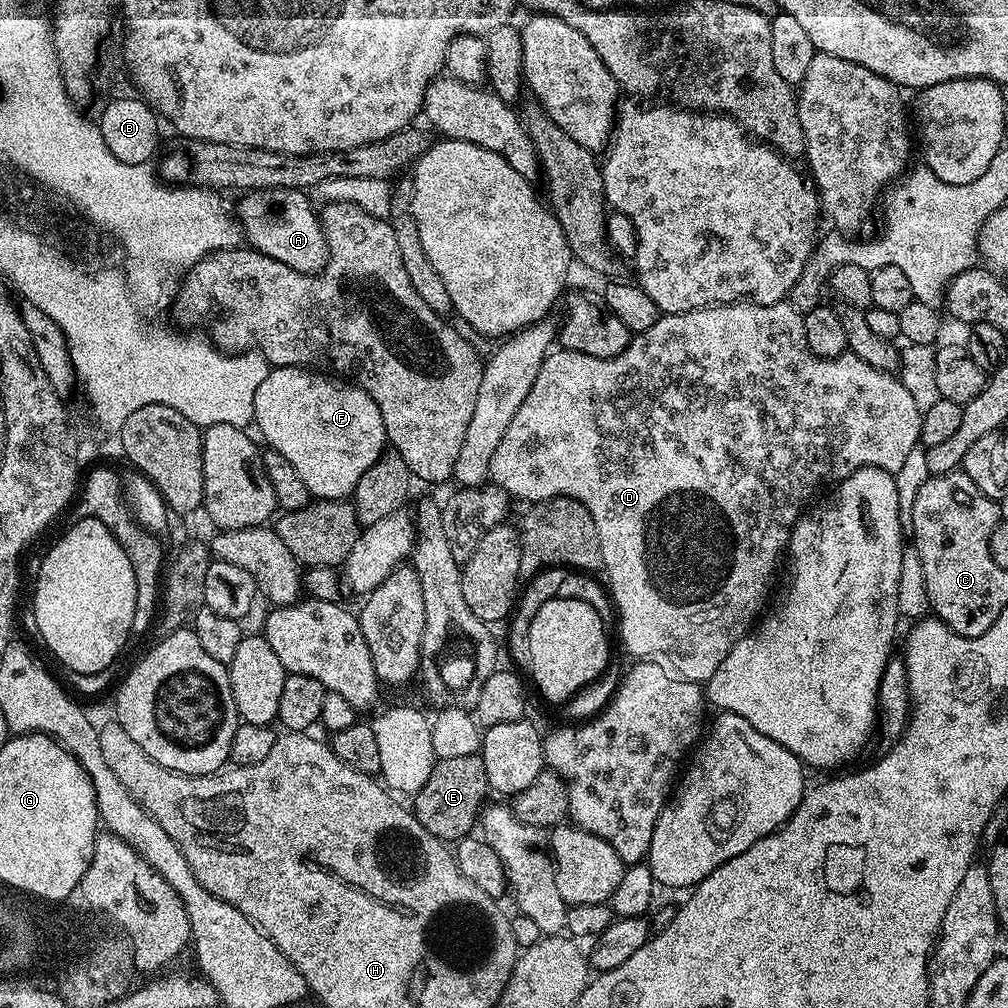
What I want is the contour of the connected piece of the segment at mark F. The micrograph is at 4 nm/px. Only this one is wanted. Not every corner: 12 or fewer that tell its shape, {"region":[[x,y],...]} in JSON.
{"region":[[273,367],[254,428],[318,500],[388,444],[366,390]]}

